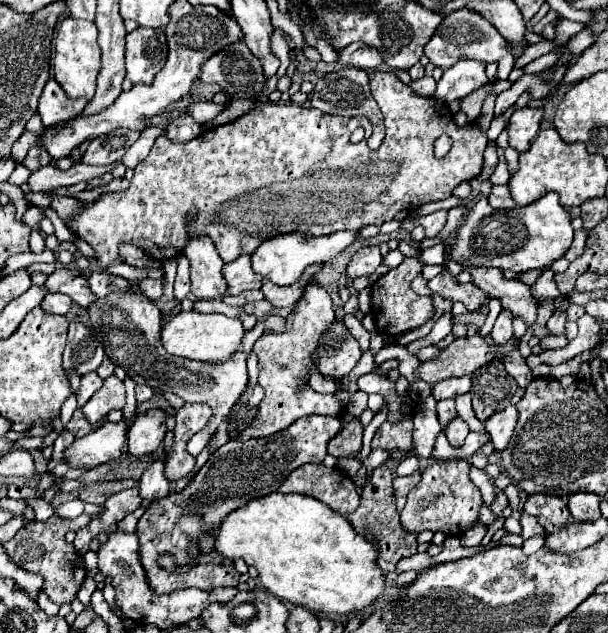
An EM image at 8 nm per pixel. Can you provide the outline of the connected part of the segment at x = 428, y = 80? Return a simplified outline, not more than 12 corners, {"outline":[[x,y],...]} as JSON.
{"outline":[[431,76],[412,81],[410,87],[420,96],[433,97],[436,81]]}

